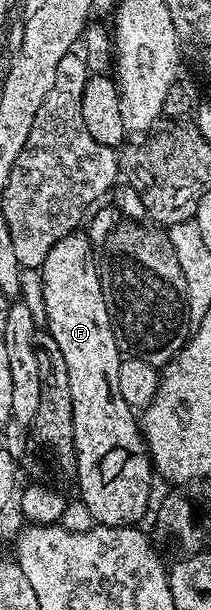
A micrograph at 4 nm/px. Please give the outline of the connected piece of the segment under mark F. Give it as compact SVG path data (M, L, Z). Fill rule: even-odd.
M77 231L66 235L54 247L50 247L45 263L39 268L44 288L47 322L46 328L54 335L54 343L66 358L66 371L70 371L70 403L74 407L74 447L76 448L76 469L80 473L79 500L89 508L93 522L106 527L135 526L148 509L152 497L152 477L154 466L144 444L144 434L138 424L134 409L119 394L119 365L122 354L114 339L112 320L108 310L106 285L102 280L98 261L92 258L93 242L89 234ZM60 253L60 298L52 286L52 276L56 273L56 260Z

